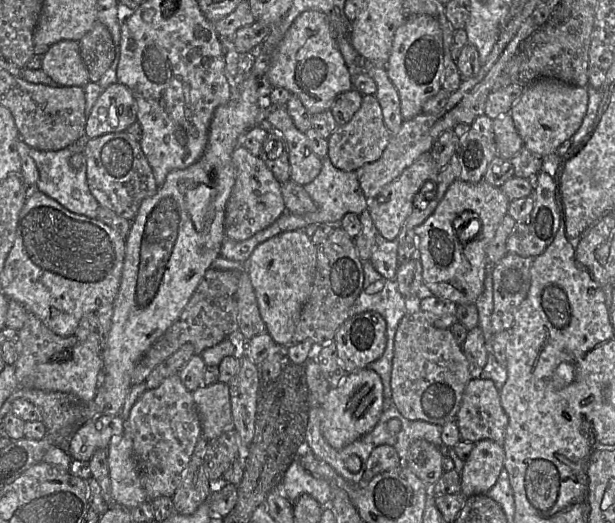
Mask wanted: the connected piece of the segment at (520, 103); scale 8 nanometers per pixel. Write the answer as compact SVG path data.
M539 78L524 87L522 95L514 102L509 114L524 147L537 155L547 156L553 154L564 141L577 132L586 115L587 106L587 87Z

